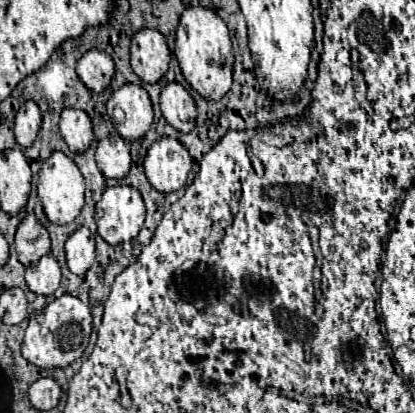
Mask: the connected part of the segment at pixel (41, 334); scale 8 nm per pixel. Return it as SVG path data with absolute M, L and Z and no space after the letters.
M63 295L49 303L43 313L29 317L29 325L25 329L21 353L23 357L33 363L39 369L57 369L57 367L69 367L73 361L77 361L91 335L91 311L87 305L83 305L77 297L73 295Z

